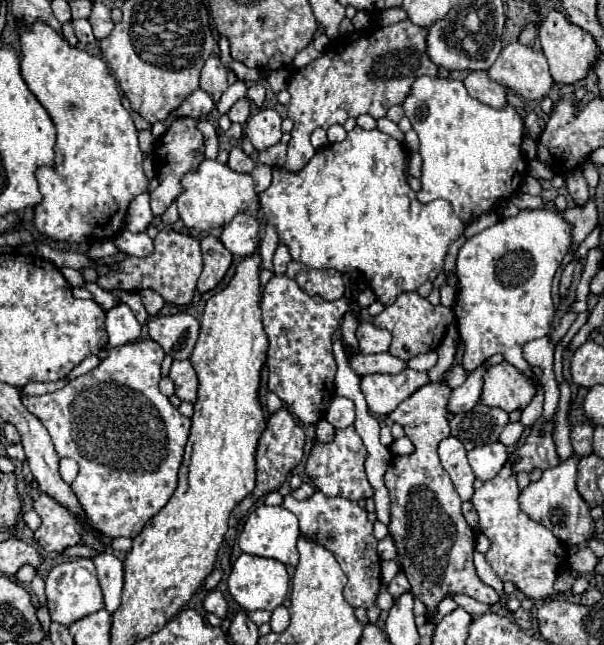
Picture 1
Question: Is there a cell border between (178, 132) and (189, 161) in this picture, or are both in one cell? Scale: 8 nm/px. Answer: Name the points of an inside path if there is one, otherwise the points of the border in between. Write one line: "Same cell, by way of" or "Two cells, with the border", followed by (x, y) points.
Same cell, by way of (178, 147)

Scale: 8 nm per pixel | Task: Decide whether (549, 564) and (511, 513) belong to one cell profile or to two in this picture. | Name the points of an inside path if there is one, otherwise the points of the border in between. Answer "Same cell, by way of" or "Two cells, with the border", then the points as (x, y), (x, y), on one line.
Same cell, by way of (550, 563)

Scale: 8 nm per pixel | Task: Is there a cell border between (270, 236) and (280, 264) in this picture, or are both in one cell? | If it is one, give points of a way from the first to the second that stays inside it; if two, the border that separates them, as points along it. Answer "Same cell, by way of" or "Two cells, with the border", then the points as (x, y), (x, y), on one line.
Two cells, with the border (272, 271), (274, 269), (273, 257), (275, 251), (277, 250), (277, 247), (280, 244)

